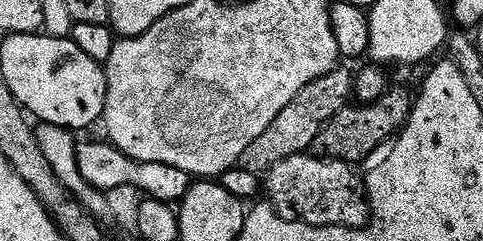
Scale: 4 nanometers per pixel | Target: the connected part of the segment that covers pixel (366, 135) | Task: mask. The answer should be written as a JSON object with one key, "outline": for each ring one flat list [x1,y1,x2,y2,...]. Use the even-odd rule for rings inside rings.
{"outline":[[394,86,386,91,383,97,379,97,376,103,362,103,360,105,350,105,344,107,339,113,335,113,335,117,331,117,331,121,327,121,327,125,323,125,323,133,319,133,319,137,315,137,311,148,312,154,318,159,332,161,335,163,347,163,350,165,361,165,365,158,371,156,379,145,392,140,408,124,409,114,413,112,414,96,408,95,403,88]]}

